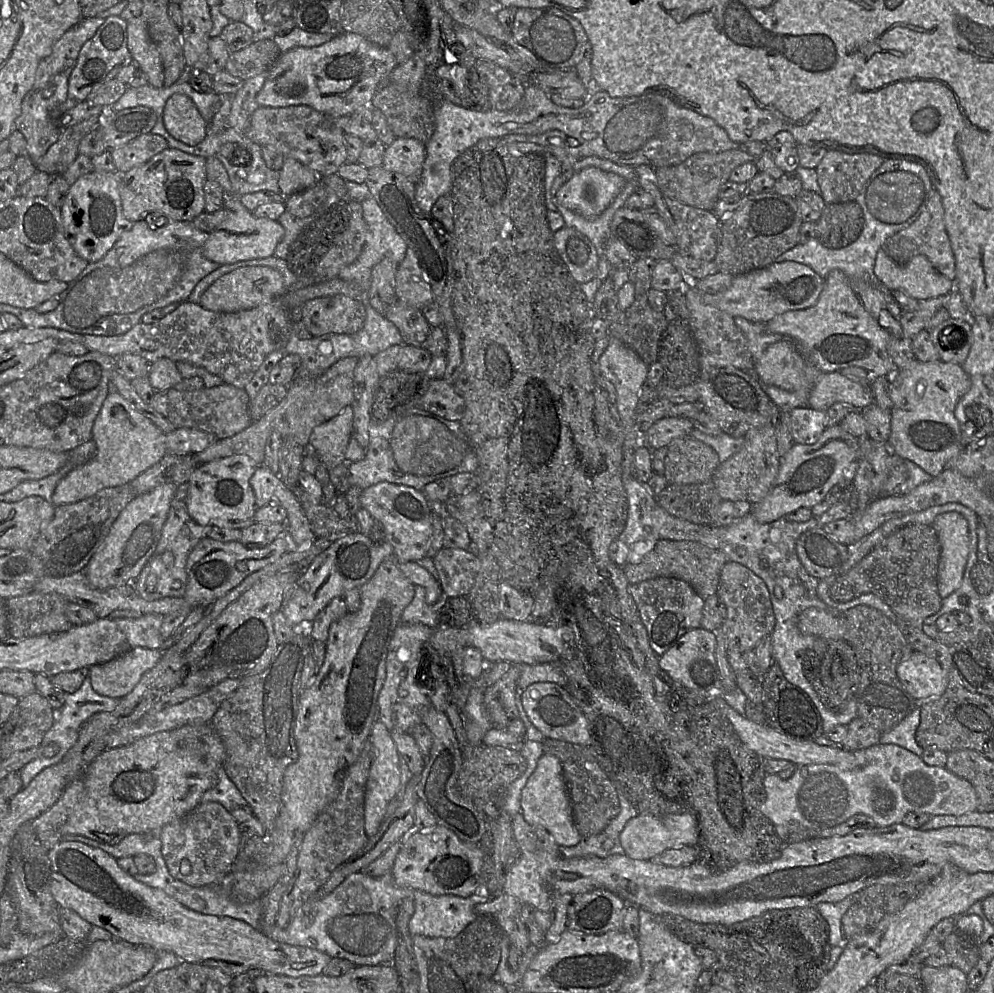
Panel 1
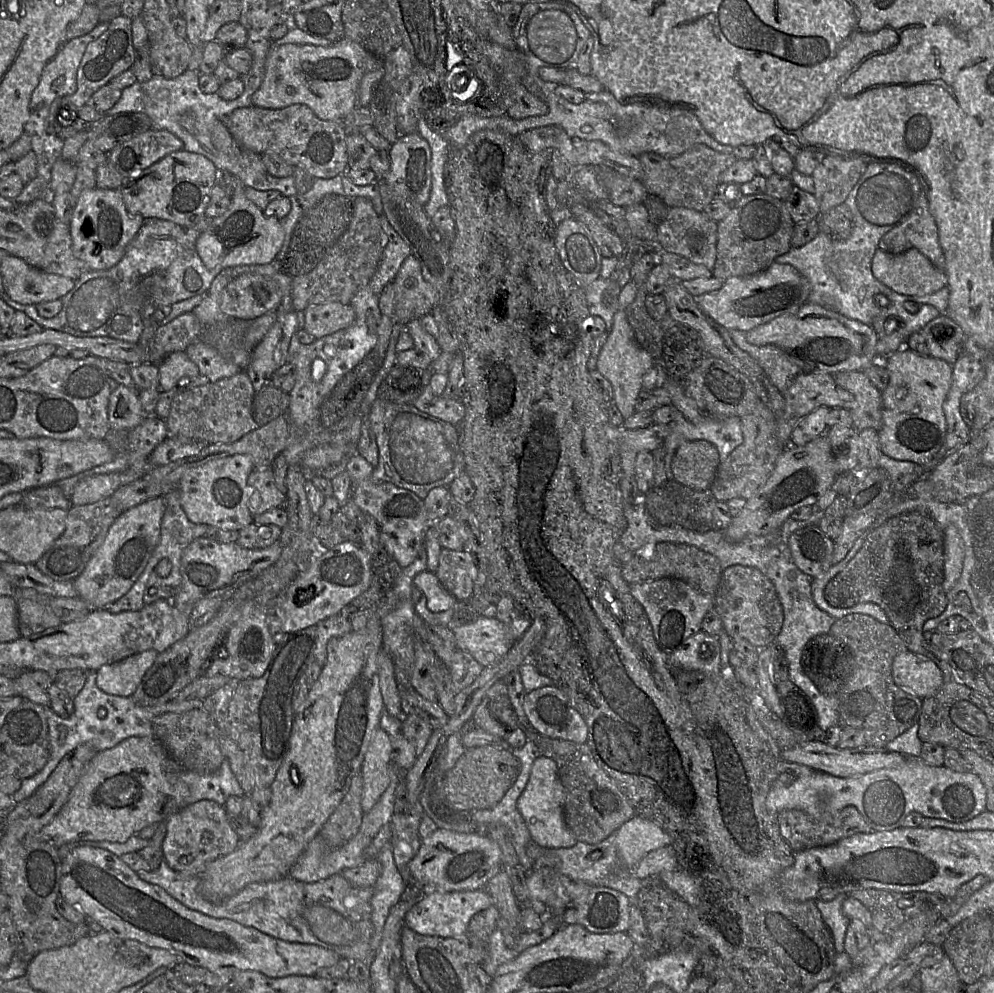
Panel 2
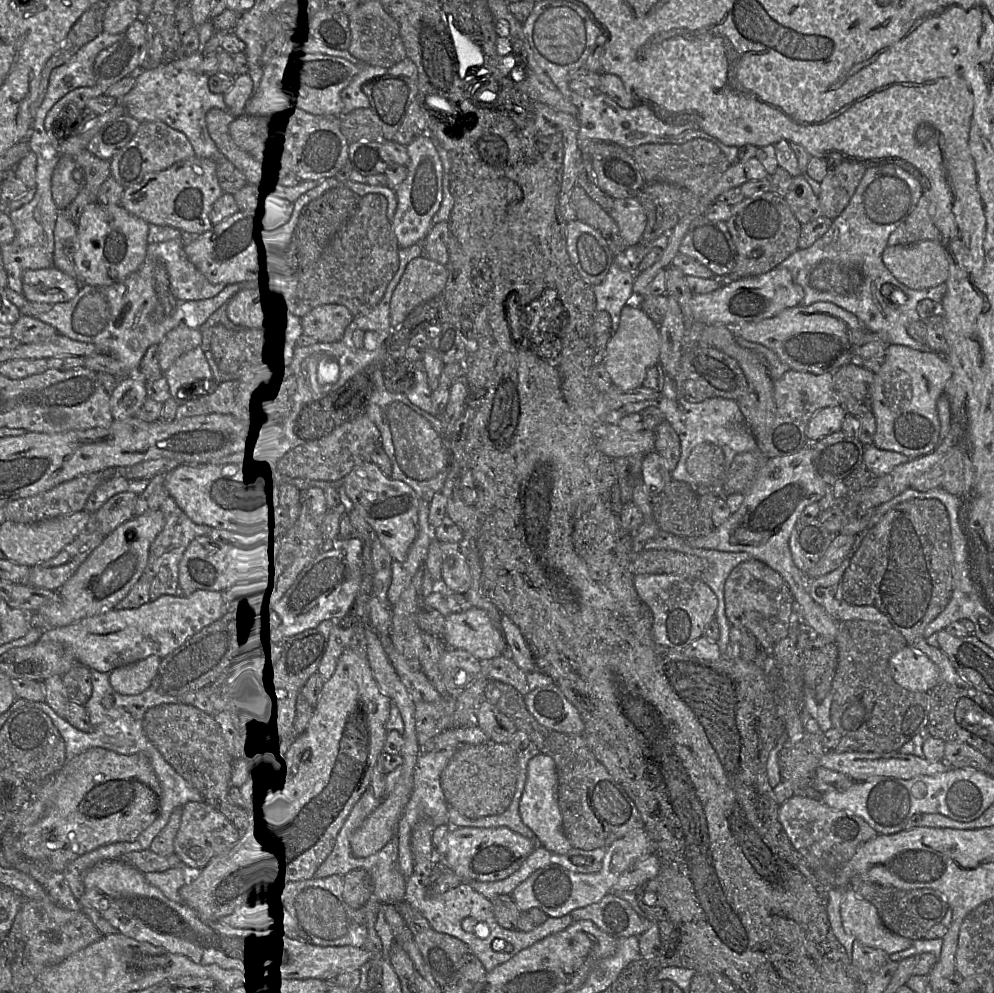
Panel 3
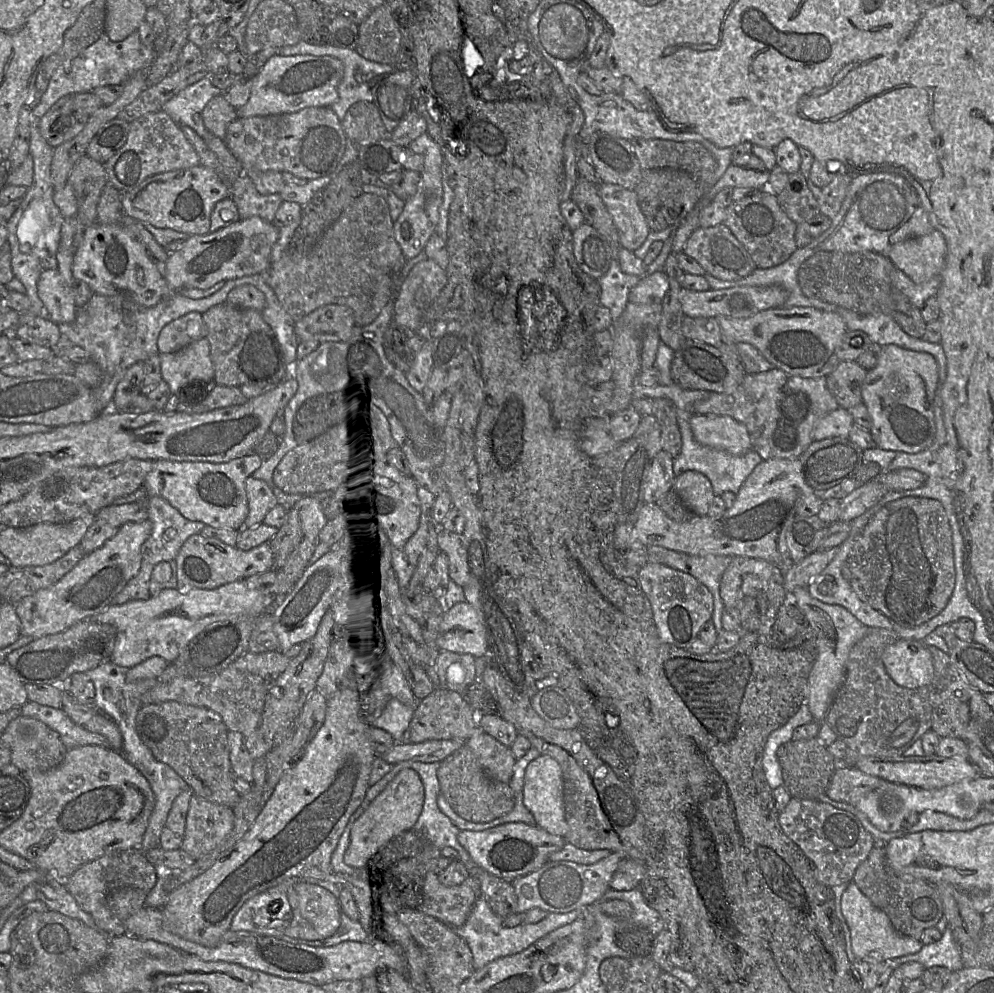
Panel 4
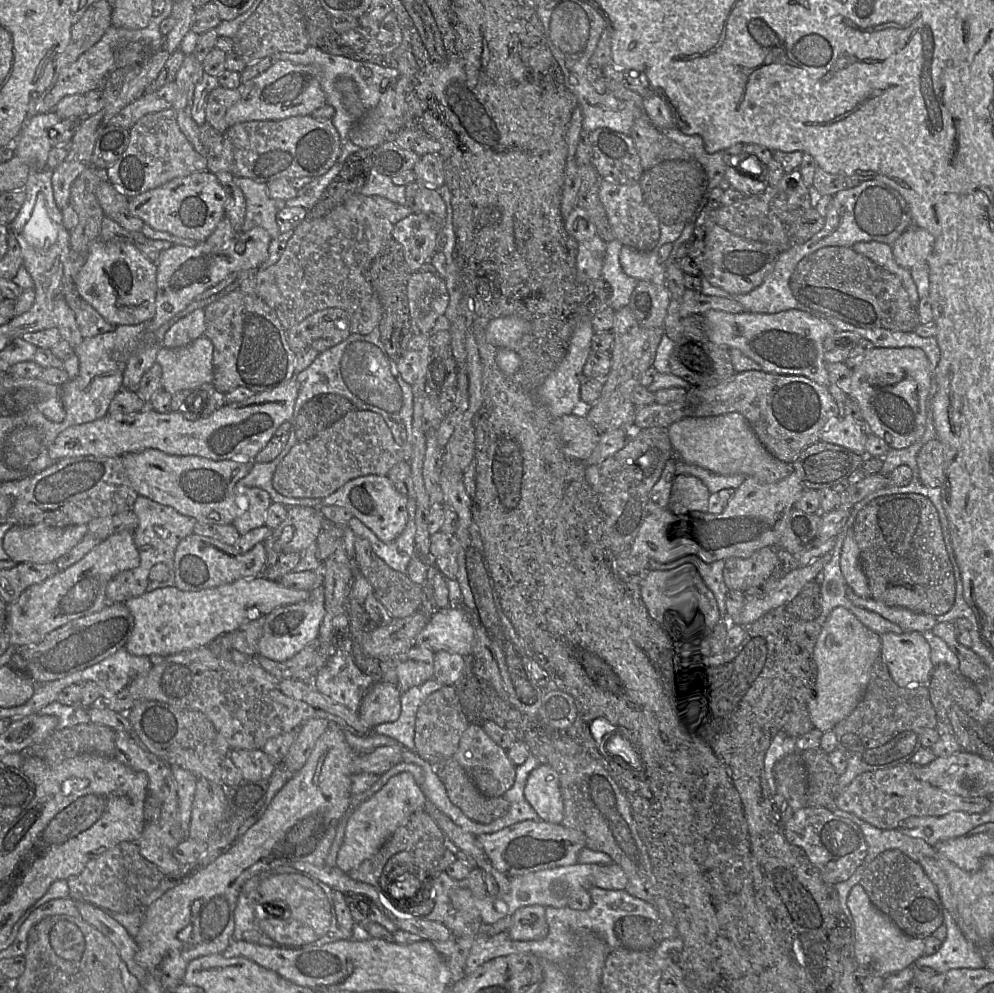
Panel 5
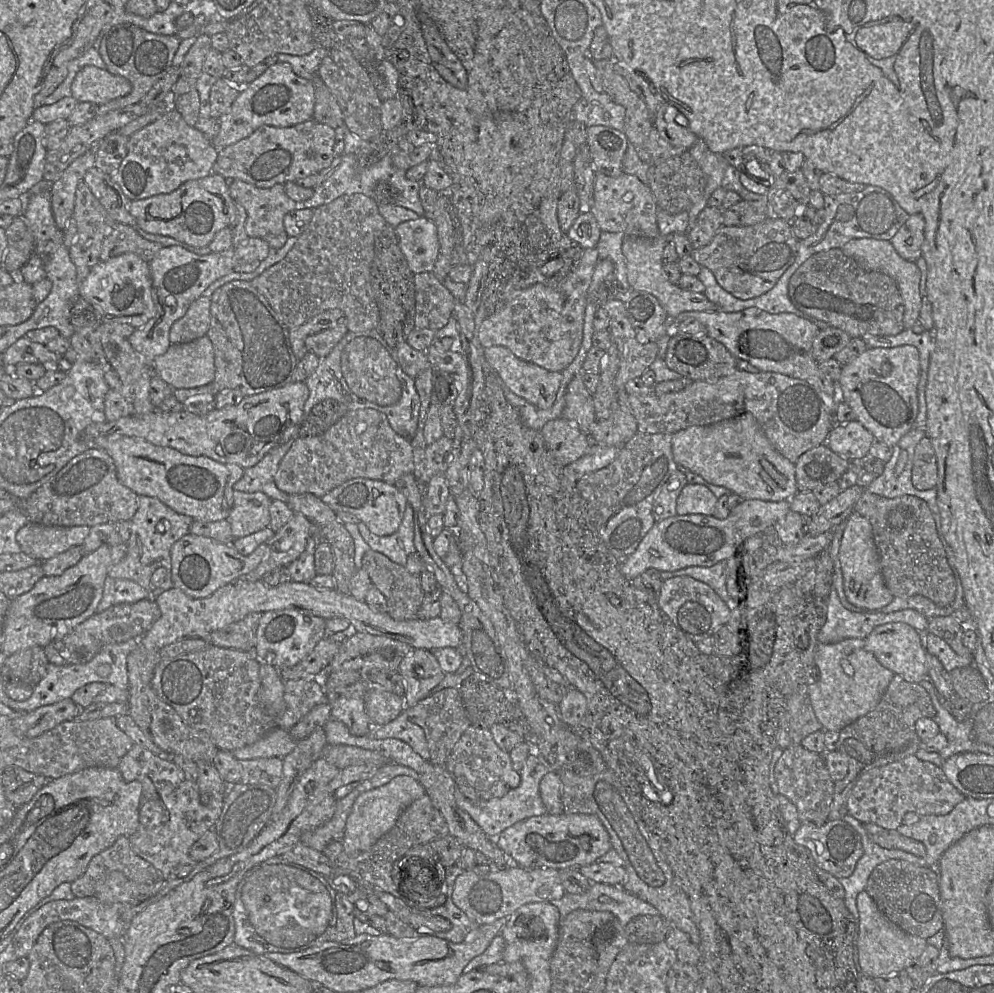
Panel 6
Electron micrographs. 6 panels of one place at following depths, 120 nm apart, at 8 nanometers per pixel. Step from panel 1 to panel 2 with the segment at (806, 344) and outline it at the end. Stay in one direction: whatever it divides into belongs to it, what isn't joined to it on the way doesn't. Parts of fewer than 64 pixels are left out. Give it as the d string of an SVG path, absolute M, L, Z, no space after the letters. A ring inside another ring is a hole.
M806 302L797 312L759 324L746 332L749 343L772 344L784 351L801 372L835 375L846 371L864 371L879 361L876 354L878 335L871 325L850 319L818 304Z

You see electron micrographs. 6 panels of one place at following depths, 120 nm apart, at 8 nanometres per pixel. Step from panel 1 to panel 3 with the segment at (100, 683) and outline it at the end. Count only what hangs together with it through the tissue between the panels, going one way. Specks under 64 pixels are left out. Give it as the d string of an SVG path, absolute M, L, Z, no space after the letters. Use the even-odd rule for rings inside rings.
M156 655L118 667L109 673L109 682L119 694L138 695L150 687L161 658Z

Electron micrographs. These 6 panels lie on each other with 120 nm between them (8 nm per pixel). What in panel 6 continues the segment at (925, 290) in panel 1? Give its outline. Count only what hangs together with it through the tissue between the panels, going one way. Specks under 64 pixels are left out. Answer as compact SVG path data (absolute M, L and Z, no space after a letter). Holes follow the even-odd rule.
M921 214L909 215L906 222L890 240L900 257L914 263L921 257L924 228L925 222Z

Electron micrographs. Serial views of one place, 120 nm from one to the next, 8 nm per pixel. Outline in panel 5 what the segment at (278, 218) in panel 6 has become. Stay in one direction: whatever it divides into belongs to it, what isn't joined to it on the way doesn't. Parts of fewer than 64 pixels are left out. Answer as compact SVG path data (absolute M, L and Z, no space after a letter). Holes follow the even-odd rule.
M235 177L234 182L245 198L246 212L242 231L246 232L259 226L264 228L272 239L277 238L281 232L276 222L276 215L286 207L285 201L272 198L267 183L242 177Z

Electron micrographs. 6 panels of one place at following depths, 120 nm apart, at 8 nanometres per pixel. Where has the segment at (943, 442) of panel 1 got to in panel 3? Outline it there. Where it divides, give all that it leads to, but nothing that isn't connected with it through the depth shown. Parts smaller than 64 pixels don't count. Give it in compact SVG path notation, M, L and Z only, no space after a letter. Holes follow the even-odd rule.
M898 344L888 345L884 358L884 364L874 374L872 385L872 413L876 420L873 444L879 449L898 452L909 458L927 455L940 443L937 400L951 378L950 364L942 354L918 351Z

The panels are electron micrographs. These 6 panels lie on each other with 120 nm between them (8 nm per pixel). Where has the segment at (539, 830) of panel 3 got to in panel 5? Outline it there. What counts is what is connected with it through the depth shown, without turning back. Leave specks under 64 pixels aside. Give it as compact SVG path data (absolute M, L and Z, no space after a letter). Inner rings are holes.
M540 764L529 774L524 796L537 812L539 820L562 824L564 805L558 773L548 764Z

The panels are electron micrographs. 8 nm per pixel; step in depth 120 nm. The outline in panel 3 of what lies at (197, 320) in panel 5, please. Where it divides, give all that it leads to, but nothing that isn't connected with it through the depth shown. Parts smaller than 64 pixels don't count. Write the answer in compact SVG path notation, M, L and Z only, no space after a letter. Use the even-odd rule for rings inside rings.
M179 324L169 331L158 344L158 363L165 372L173 362L188 350L200 346L202 335L199 328Z

